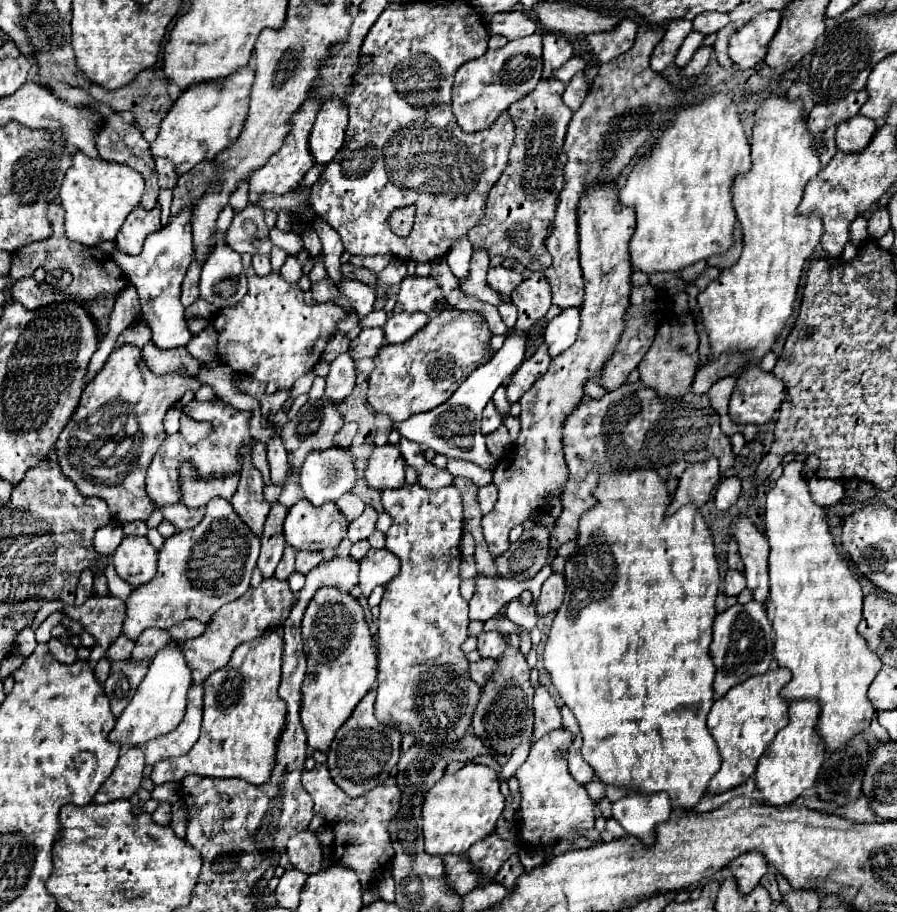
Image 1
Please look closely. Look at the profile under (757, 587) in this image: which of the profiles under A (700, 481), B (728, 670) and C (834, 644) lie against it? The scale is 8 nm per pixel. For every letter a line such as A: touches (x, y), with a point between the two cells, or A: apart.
A: apart
B: touches (760, 602)
C: touches (767, 565)

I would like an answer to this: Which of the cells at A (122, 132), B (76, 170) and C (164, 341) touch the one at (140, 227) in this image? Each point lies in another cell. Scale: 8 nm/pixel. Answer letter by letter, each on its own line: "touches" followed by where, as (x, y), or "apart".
A: touches (146, 208)
B: touches (124, 221)
C: touches (142, 246)

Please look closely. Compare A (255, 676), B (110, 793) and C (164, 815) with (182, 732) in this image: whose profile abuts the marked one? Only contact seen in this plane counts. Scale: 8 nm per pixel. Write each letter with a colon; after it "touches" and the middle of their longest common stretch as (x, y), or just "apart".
A: touches (199, 733)
B: touches (144, 756)
C: apart

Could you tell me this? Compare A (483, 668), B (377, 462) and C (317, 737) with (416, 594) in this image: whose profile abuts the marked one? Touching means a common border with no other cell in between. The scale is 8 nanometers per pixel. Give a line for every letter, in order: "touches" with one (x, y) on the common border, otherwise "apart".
A: touches (470, 678)
B: touches (393, 488)
C: touches (377, 662)

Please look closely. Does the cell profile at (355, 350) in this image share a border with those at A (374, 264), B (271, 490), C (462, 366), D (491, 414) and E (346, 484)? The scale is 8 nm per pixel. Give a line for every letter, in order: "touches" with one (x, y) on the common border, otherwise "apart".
A: apart
B: apart
C: touches (379, 351)
D: apart
E: apart

